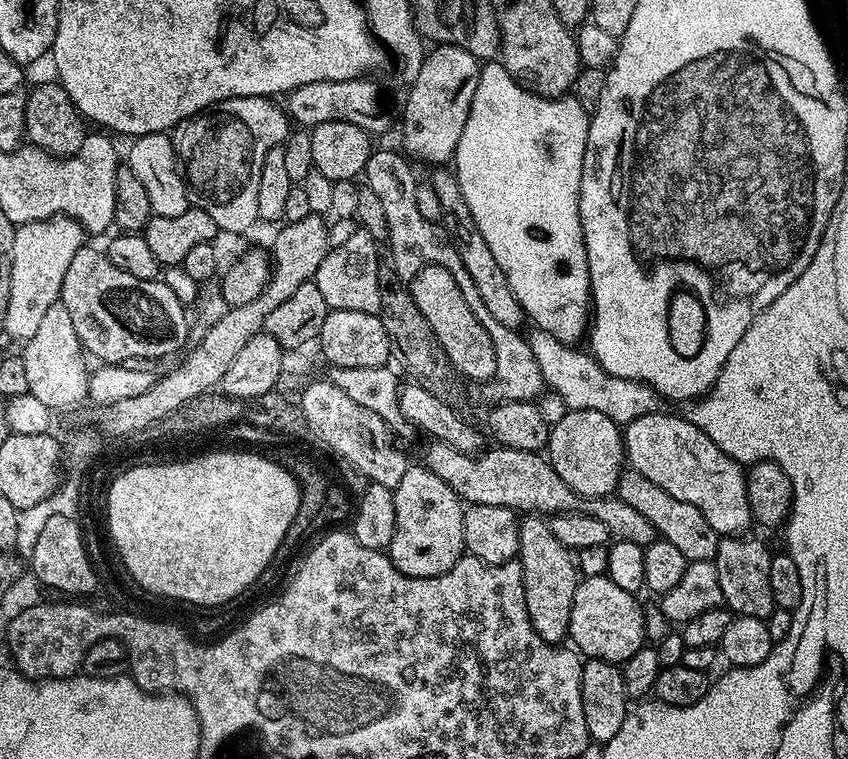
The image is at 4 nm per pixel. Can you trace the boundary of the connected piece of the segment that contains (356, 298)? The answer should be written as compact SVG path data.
M357 230L350 239L342 242L342 246L329 248L326 258L322 258L322 266L316 271L316 285L326 298L329 309L362 310L362 314L377 314L381 305L378 294L378 274L382 265L378 241L363 230Z

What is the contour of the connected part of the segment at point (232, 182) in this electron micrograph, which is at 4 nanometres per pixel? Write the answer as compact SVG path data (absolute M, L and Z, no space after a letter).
M235 96L229 100L219 100L218 103L212 105L210 108L204 109L196 116L186 118L175 128L171 129L170 135L172 137L172 145L176 151L176 159L178 167L183 175L184 182L188 186L188 194L191 203L197 208L206 210L206 214L210 214L210 218L214 218L217 229L221 233L224 232L244 232L252 223L257 223L258 220L258 178L262 178L262 162L266 162L266 154L271 148L278 148L283 145L284 141L288 139L290 133L290 117L283 107L276 105L275 99L266 96Z

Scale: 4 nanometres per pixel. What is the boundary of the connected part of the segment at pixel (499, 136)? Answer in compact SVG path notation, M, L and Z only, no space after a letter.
M488 62L481 67L466 130L462 130L454 157L454 175L462 198L490 246L490 254L502 266L502 274L506 274L506 282L510 282L510 290L514 290L525 317L531 323L533 320L539 331L554 334L558 342L573 346L579 345L589 331L592 302L580 221L580 183L589 119L575 95L549 98L527 92L499 63Z

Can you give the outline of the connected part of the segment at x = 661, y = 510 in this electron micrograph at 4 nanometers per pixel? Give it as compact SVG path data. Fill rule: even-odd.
M626 470L621 474L615 495L619 496L622 502L626 502L626 506L638 510L638 514L648 519L650 526L654 526L657 537L671 542L676 549L682 550L682 554L689 562L693 560L715 561L716 551L722 538L714 530L714 526L706 522L698 506L690 506L690 502L674 498L674 494L666 494L662 486L654 486L650 478L642 478L642 474L631 470Z

